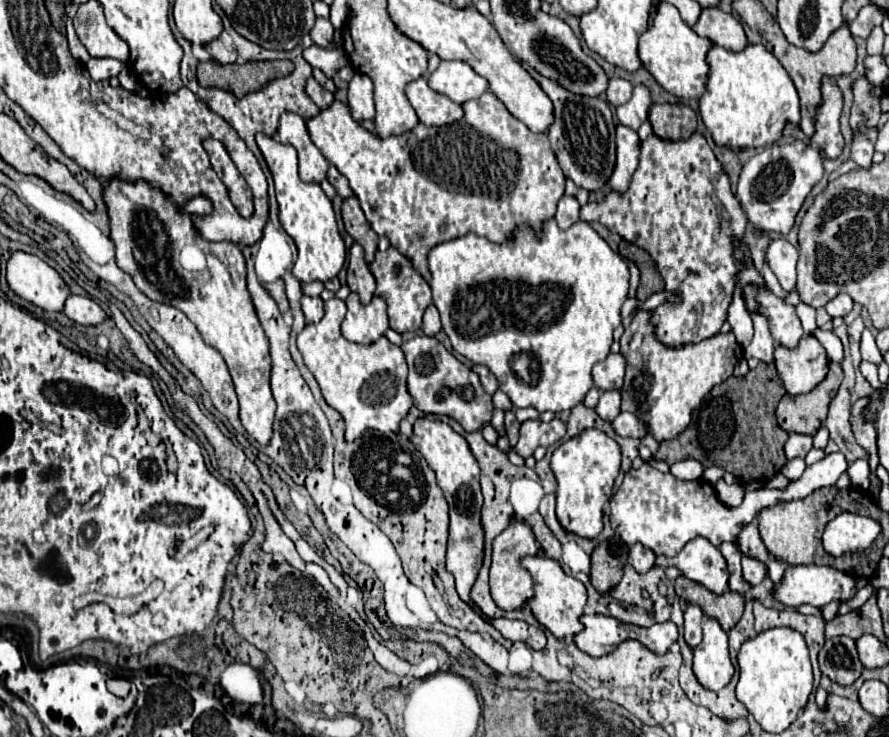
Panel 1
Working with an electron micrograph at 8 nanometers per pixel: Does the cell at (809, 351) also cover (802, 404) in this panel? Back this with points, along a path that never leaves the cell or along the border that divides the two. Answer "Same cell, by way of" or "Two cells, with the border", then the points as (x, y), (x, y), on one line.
Two cells, with the border (786, 394), (797, 396), (810, 393), (827, 377), (830, 362)

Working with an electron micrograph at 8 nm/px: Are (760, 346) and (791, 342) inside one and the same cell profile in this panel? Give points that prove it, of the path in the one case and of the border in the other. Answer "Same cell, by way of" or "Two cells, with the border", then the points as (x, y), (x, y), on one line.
Two cells, with the border (751, 285), (756, 289), (755, 299), (759, 306), (759, 312), (767, 318), (769, 324), (769, 331), (773, 336), (774, 344), (776, 344), (776, 346)

